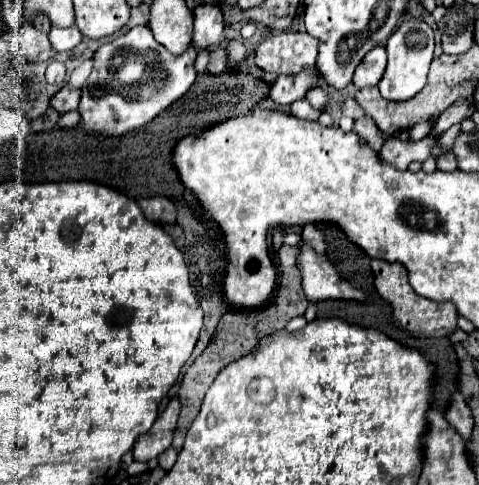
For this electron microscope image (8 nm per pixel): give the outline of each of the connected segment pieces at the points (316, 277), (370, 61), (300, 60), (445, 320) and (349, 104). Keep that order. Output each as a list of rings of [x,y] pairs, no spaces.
[[[303,242],[299,248],[301,248],[299,268],[303,274],[303,292],[307,300],[319,302],[327,298],[339,298],[339,300],[363,300],[365,298],[361,290],[341,280],[339,272],[325,256],[315,254],[313,248]]]
[[[377,46],[357,66],[357,70],[353,74],[353,86],[357,90],[367,88],[367,86],[377,86],[379,80],[381,80],[381,76],[383,76],[383,72],[385,72],[385,64],[387,64],[385,48],[383,46]]]
[[[279,32],[263,40],[255,50],[255,64],[271,74],[297,74],[297,70],[303,70],[305,66],[313,66],[317,60],[317,46],[315,38],[311,38],[307,32]]]
[[[379,258],[371,260],[371,268],[375,272],[375,288],[377,292],[389,300],[393,304],[393,314],[395,314],[395,322],[409,330],[413,336],[447,336],[457,328],[457,310],[451,302],[445,304],[437,304],[433,300],[427,300],[423,296],[419,296],[411,284],[409,284],[409,272],[405,266],[401,266],[399,262],[383,262]]]
[[[353,98],[345,100],[345,104],[343,104],[343,114],[349,116],[349,118],[353,118],[353,120],[359,120],[359,118],[365,116],[363,108],[361,108]]]

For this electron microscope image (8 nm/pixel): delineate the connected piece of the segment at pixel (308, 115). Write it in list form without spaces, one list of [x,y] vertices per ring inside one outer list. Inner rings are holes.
[[[293,102],[291,104],[291,114],[299,120],[317,120],[319,112],[309,104],[309,102]]]

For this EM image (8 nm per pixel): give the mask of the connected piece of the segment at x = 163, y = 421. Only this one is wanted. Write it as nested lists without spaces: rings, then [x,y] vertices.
[[[173,398],[167,404],[165,412],[157,418],[153,430],[143,434],[143,438],[135,442],[137,446],[133,448],[133,456],[137,462],[149,462],[151,458],[159,458],[171,446],[175,426],[179,420],[179,412],[181,412],[181,402],[179,398]]]

